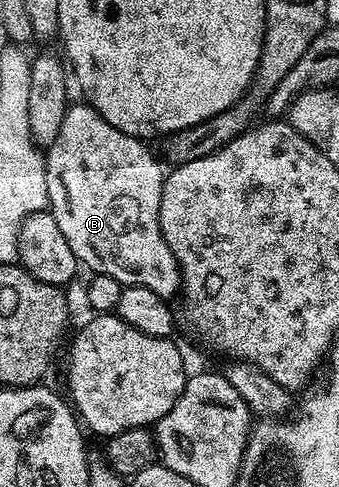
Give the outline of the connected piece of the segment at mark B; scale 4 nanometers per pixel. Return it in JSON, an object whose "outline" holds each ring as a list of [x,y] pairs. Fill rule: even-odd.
{"outline":[[[87,104],[79,105],[69,105],[66,116],[62,120],[62,126],[58,128],[58,136],[54,136],[54,140],[46,148],[44,163],[46,164],[48,210],[54,216],[62,236],[66,236],[66,244],[70,244],[70,252],[74,252],[77,263],[81,267],[89,266],[89,271],[92,274],[114,276],[114,280],[118,280],[123,287],[141,286],[142,288],[150,288],[150,292],[158,292],[158,296],[169,300],[175,299],[175,294],[177,297],[181,293],[180,269],[174,260],[174,252],[170,252],[170,248],[162,236],[162,228],[160,227],[160,197],[162,196],[162,188],[166,177],[165,167],[160,167],[159,160],[148,151],[149,143],[147,141],[130,136],[126,132],[118,132],[118,128],[114,128],[114,124],[106,124],[106,120],[102,120],[98,116],[98,112],[94,107]]]}

